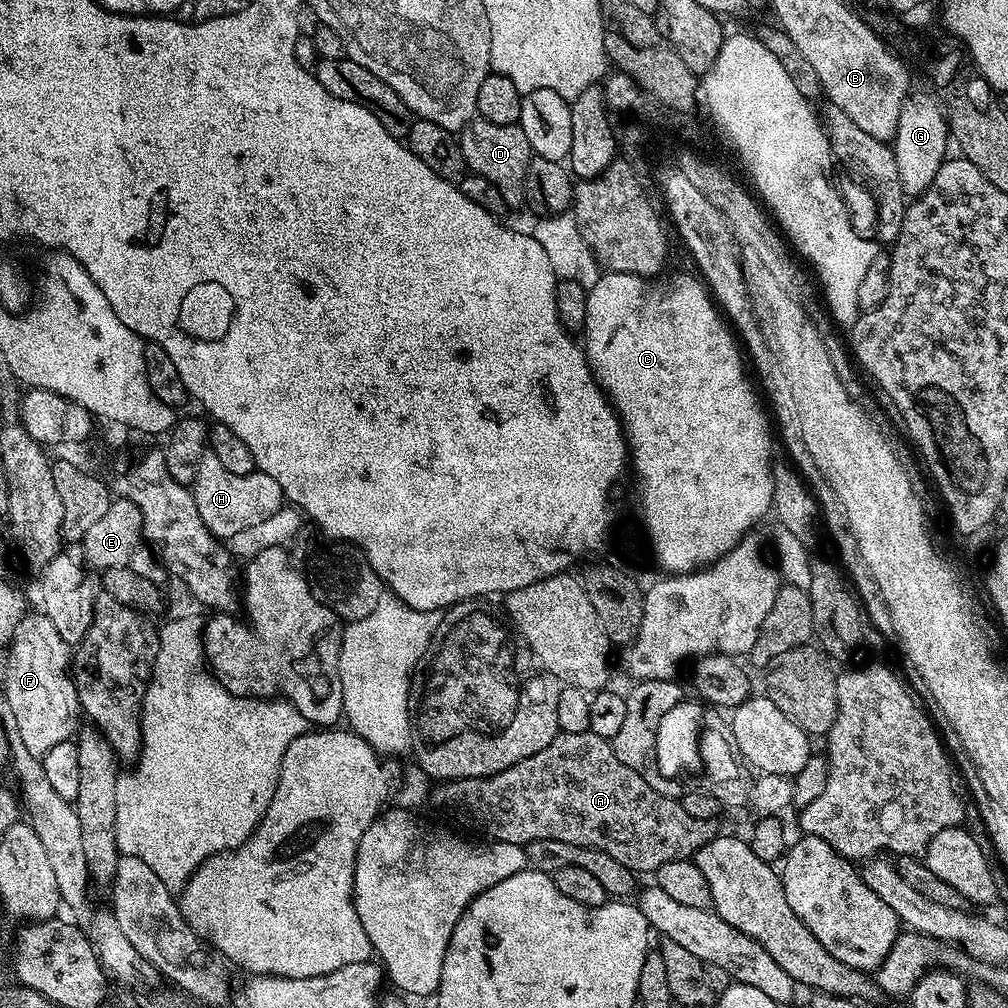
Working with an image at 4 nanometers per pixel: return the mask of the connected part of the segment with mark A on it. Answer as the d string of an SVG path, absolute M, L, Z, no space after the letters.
M559 731L550 746L538 750L538 754L530 754L530 758L522 758L522 762L498 774L437 783L431 789L430 804L445 808L458 823L481 832L484 835L481 837L489 841L501 840L527 846L535 840L557 840L583 848L597 848L622 862L622 866L634 874L654 874L666 866L666 862L695 857L696 851L716 837L718 824L716 820L690 818L680 807L669 806L662 802L661 797L649 794L651 792L650 782L646 782L642 774L634 774L630 766L622 766L622 762L618 762L611 740L603 740L589 731L582 734Z

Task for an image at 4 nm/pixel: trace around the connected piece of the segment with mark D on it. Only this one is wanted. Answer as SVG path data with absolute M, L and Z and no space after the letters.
M474 118L466 127L460 129L458 139L469 173L494 182L494 186L498 186L498 190L503 192L505 201L519 201L523 197L526 170L534 153L519 124L498 126L498 122Z

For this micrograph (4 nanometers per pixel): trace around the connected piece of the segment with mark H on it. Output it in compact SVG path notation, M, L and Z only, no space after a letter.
M205 451L202 462L198 462L198 474L190 485L192 497L198 506L198 514L202 522L206 522L206 530L221 541L228 542L234 534L266 521L270 514L285 507L284 491L270 474L254 471L250 474L230 474L218 462L212 451Z

